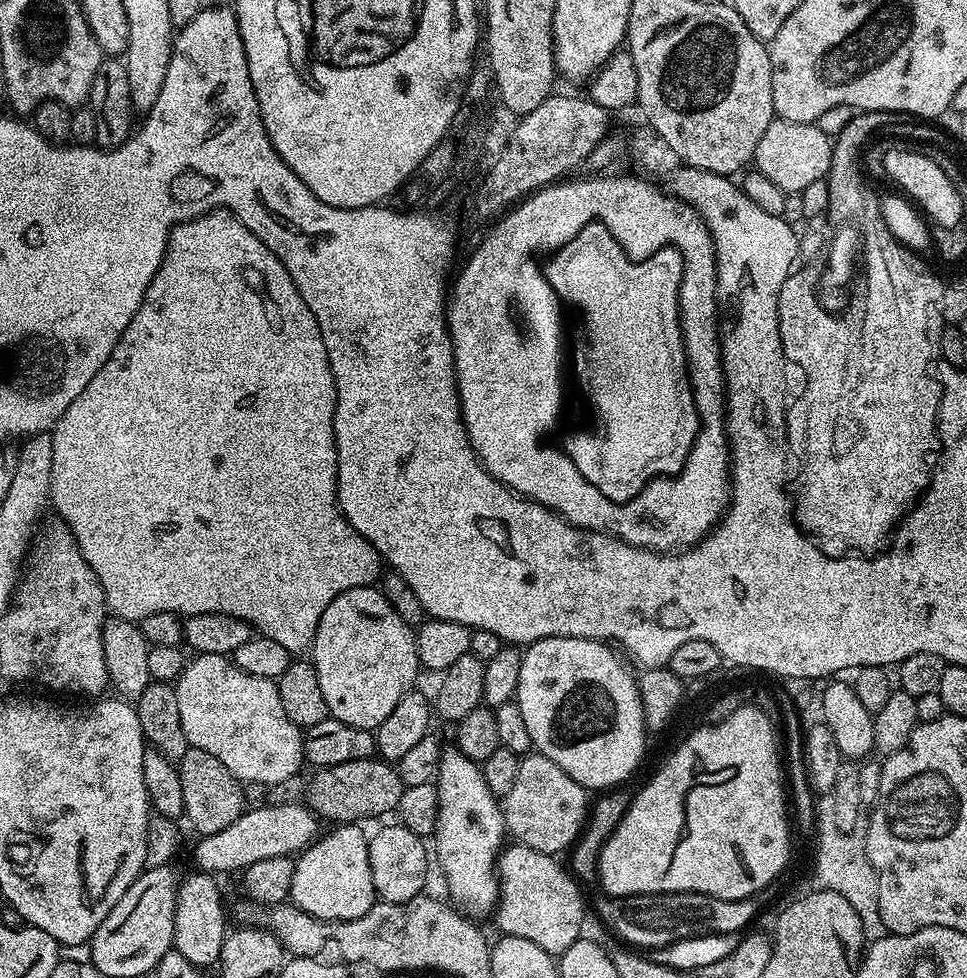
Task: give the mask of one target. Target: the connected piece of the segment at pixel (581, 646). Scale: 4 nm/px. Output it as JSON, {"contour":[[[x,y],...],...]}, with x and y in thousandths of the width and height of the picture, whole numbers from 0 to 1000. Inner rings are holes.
{"contour":[[[574,650],[573,652],[557,654],[541,664],[540,681],[542,682],[542,687],[536,689],[536,706],[534,707],[533,717],[540,726],[540,735],[542,735],[544,742],[548,746],[551,766],[557,772],[569,775],[569,779],[576,781],[585,792],[594,796],[594,800],[598,800],[606,808],[613,808],[612,806],[620,806],[616,808],[633,808],[638,804],[644,803],[641,801],[661,783],[662,776],[666,773],[666,748],[668,749],[668,741],[664,718],[662,717],[662,708],[658,703],[658,691],[655,688],[649,688],[645,684],[644,677],[629,663],[632,662],[626,655],[594,652],[593,650]]]}

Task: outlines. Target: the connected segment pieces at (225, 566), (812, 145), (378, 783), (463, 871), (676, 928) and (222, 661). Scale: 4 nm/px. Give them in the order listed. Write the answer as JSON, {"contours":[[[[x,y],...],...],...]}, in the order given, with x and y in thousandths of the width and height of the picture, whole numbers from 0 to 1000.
{"contours":[[[[235,215],[215,217],[212,221],[193,225],[191,229],[179,233],[178,238],[174,240],[174,258],[171,260],[168,270],[163,272],[163,280],[159,280],[159,284],[147,305],[147,311],[134,325],[134,331],[130,333],[126,346],[122,346],[122,354],[118,354],[114,366],[110,366],[110,370],[101,378],[101,382],[97,382],[97,387],[93,387],[93,395],[89,395],[89,399],[85,399],[85,403],[81,403],[81,407],[77,407],[77,411],[72,411],[72,415],[68,415],[68,423],[64,423],[64,427],[60,427],[57,438],[52,443],[56,456],[52,515],[55,520],[58,518],[57,527],[65,532],[67,538],[77,546],[77,550],[81,554],[81,562],[85,562],[85,571],[89,571],[93,583],[97,583],[97,587],[101,587],[101,595],[105,595],[111,625],[117,630],[124,630],[127,634],[142,636],[155,632],[155,628],[168,628],[169,626],[180,626],[187,632],[201,628],[238,628],[242,632],[254,635],[268,649],[283,652],[283,656],[296,661],[298,667],[313,668],[310,666],[313,663],[315,666],[327,651],[327,641],[337,620],[341,620],[341,616],[345,616],[345,611],[350,611],[350,607],[354,607],[358,603],[388,598],[395,589],[393,567],[387,562],[387,558],[382,552],[374,550],[374,546],[370,546],[370,542],[361,538],[359,530],[352,524],[352,514],[347,508],[346,422],[347,392],[345,382],[341,378],[341,366],[337,362],[333,342],[329,337],[329,329],[325,325],[325,321],[321,321],[321,313],[316,313],[316,309],[312,309],[312,301],[308,301],[296,272],[292,272],[289,264],[245,221]]],[[[799,121],[784,144],[780,161],[781,175],[792,178],[792,182],[809,190],[813,197],[826,197],[834,194],[834,190],[855,181],[859,173],[860,146],[861,140],[850,137],[844,127]]],[[[392,775],[354,779],[350,783],[332,785],[326,792],[327,794],[319,798],[317,825],[322,826],[332,839],[344,838],[342,842],[347,845],[376,840],[380,834],[408,831],[419,808],[419,802],[411,786],[402,778]]],[[[469,763],[458,766],[455,775],[455,786],[450,792],[451,827],[454,836],[451,838],[449,860],[449,879],[455,882],[455,892],[459,895],[459,904],[463,907],[466,923],[479,936],[485,939],[510,936],[513,922],[517,918],[517,902],[515,899],[515,880],[517,872],[523,863],[523,848],[518,819],[503,804],[501,786],[495,780],[482,771],[478,771]]],[[[685,912],[672,916],[641,916],[641,924],[614,924],[614,928],[618,936],[649,964],[646,966],[657,967],[662,971],[674,971],[674,949],[678,949],[678,953],[687,953],[687,962],[691,965],[719,957],[750,957],[752,953],[764,954],[765,949],[772,950],[775,948],[772,945],[781,939],[782,931],[786,928],[784,921],[782,916],[772,916],[766,920],[748,920],[725,912]]],[[[203,669],[191,678],[190,688],[186,694],[181,696],[182,713],[184,714],[184,730],[186,731],[186,741],[188,746],[192,746],[192,755],[195,762],[201,765],[214,767],[217,771],[221,771],[221,775],[225,775],[225,779],[230,779],[230,783],[234,783],[234,787],[238,787],[238,791],[242,791],[245,798],[255,801],[271,801],[274,804],[280,804],[287,800],[295,799],[301,792],[309,790],[315,784],[314,775],[314,754],[311,745],[306,743],[304,738],[300,738],[300,734],[296,734],[296,726],[292,726],[292,714],[290,713],[290,700],[284,695],[276,695],[275,693],[267,693],[263,689],[254,689],[244,679],[243,674],[236,671],[226,671],[225,669]]]]}

